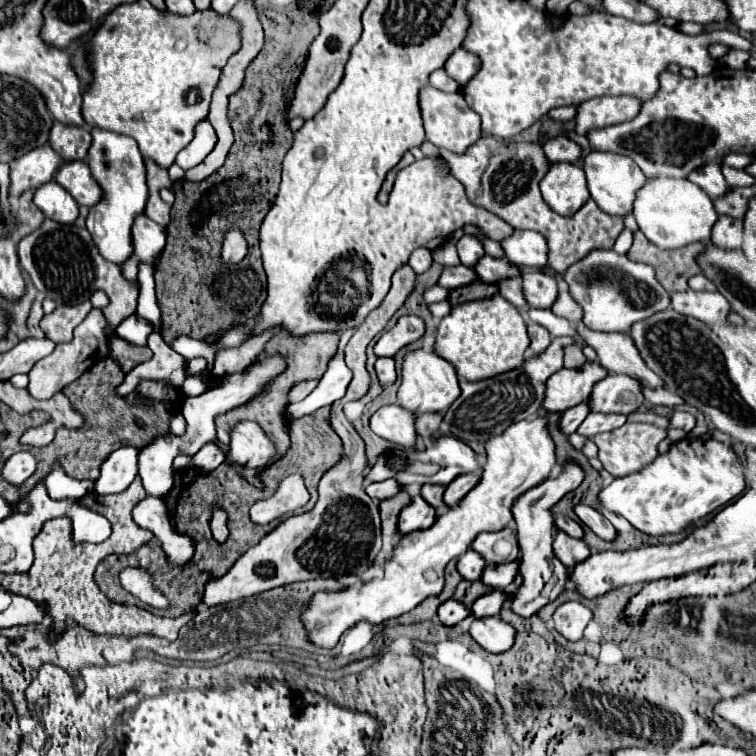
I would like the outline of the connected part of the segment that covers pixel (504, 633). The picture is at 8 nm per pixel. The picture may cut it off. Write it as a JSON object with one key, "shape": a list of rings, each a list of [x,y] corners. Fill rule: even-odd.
{"shape":[[[500,617],[474,619],[470,627],[472,639],[488,653],[504,653],[514,643],[514,627],[504,623]]]}

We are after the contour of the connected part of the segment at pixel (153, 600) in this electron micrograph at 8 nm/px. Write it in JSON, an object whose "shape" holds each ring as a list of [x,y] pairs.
{"shape":[[[124,569],[120,575],[120,581],[122,581],[122,587],[130,591],[134,597],[138,597],[142,603],[158,609],[168,607],[168,599],[154,587],[152,577],[144,569]]]}

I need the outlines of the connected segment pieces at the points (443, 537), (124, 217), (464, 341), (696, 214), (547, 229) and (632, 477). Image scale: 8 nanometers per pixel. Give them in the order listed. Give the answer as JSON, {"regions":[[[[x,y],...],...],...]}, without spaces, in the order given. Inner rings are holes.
{"regions":[[[[536,417],[532,421],[518,421],[518,423],[510,425],[502,435],[490,437],[484,443],[484,449],[486,449],[486,465],[482,467],[482,477],[476,483],[476,487],[470,493],[466,493],[466,497],[462,497],[462,503],[458,503],[456,507],[450,507],[448,513],[440,515],[430,529],[414,531],[412,535],[402,537],[398,541],[398,545],[394,547],[392,557],[384,563],[384,577],[382,579],[374,577],[374,579],[362,581],[360,587],[348,587],[348,589],[340,589],[340,591],[316,591],[312,595],[312,599],[306,603],[304,611],[300,613],[300,621],[304,623],[308,639],[312,645],[322,647],[322,649],[334,649],[340,635],[346,629],[354,627],[356,623],[368,621],[370,625],[380,625],[388,619],[394,619],[394,617],[400,617],[402,613],[408,613],[418,603],[422,603],[428,595],[438,595],[442,591],[442,585],[444,585],[444,565],[466,553],[470,548],[470,543],[474,541],[474,537],[478,533],[504,529],[512,521],[514,499],[520,497],[522,493],[526,493],[528,489],[536,487],[544,479],[548,479],[552,467],[556,465],[554,443],[546,431],[546,419],[544,417]]],[[[92,129],[92,145],[88,149],[88,165],[92,171],[92,177],[102,187],[102,201],[100,205],[90,207],[86,217],[86,227],[100,251],[100,255],[108,261],[120,263],[126,261],[132,253],[132,241],[130,241],[130,229],[134,223],[134,217],[138,213],[144,213],[146,201],[150,197],[148,183],[146,183],[146,165],[138,151],[138,145],[134,139],[102,129]]],[[[496,293],[490,299],[468,301],[452,307],[450,315],[446,315],[438,325],[434,351],[450,361],[468,381],[480,381],[520,367],[528,345],[530,339],[522,315],[514,305],[510,305],[510,301]]],[[[668,177],[646,179],[646,185],[638,189],[638,197],[634,199],[632,215],[636,217],[638,227],[646,233],[646,237],[660,249],[676,249],[694,241],[710,239],[712,225],[718,219],[712,199],[698,185],[690,183],[688,179]]],[[[480,137],[474,145],[470,145],[470,149],[466,149],[468,157],[474,157],[476,153],[490,153],[490,157],[480,179],[482,193],[478,191],[478,183],[466,185],[472,203],[502,217],[514,229],[534,229],[542,233],[550,247],[548,265],[554,271],[564,273],[570,265],[574,265],[574,261],[580,261],[582,257],[586,257],[590,249],[614,247],[616,237],[624,229],[624,217],[610,217],[608,213],[602,213],[602,209],[598,209],[598,205],[592,199],[588,199],[582,205],[582,209],[570,217],[562,217],[546,205],[538,185],[542,177],[546,175],[546,167],[550,167],[550,161],[546,161],[542,145],[534,145],[534,141],[504,143],[494,137]]],[[[694,437],[672,443],[668,453],[658,455],[644,469],[614,479],[598,497],[606,509],[626,517],[636,529],[648,535],[666,535],[678,533],[726,505],[744,487],[744,469],[734,449],[728,443]]]]}

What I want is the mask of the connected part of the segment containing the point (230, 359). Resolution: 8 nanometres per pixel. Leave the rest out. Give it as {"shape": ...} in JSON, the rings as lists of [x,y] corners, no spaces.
{"shape":[[[272,327],[264,335],[254,337],[254,339],[246,341],[240,347],[218,349],[216,355],[214,355],[212,373],[216,377],[228,377],[232,373],[240,373],[246,365],[250,365],[252,360],[260,354],[260,351],[264,349],[264,345],[268,343],[268,339],[271,339],[280,330],[280,327]]]}

